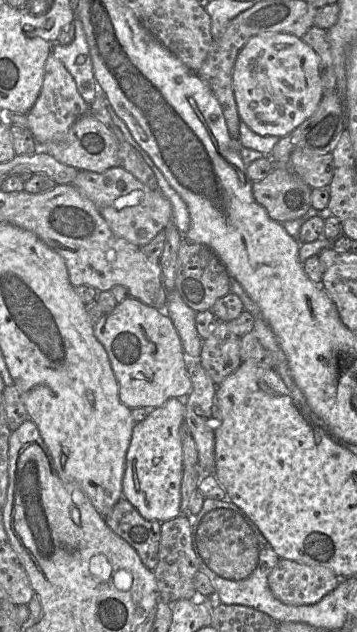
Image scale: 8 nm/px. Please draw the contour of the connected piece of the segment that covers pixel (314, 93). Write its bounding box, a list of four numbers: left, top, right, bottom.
[233,33,323,136]

